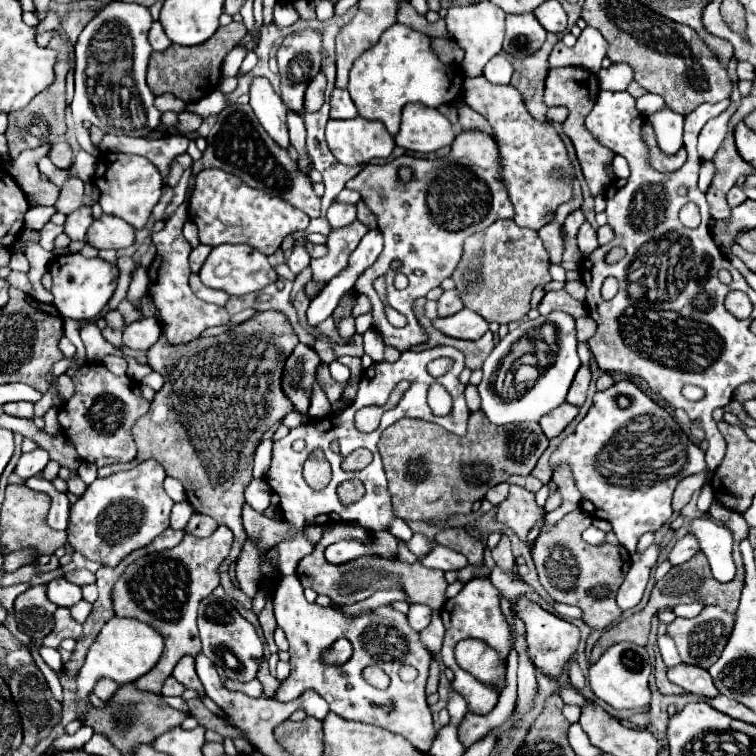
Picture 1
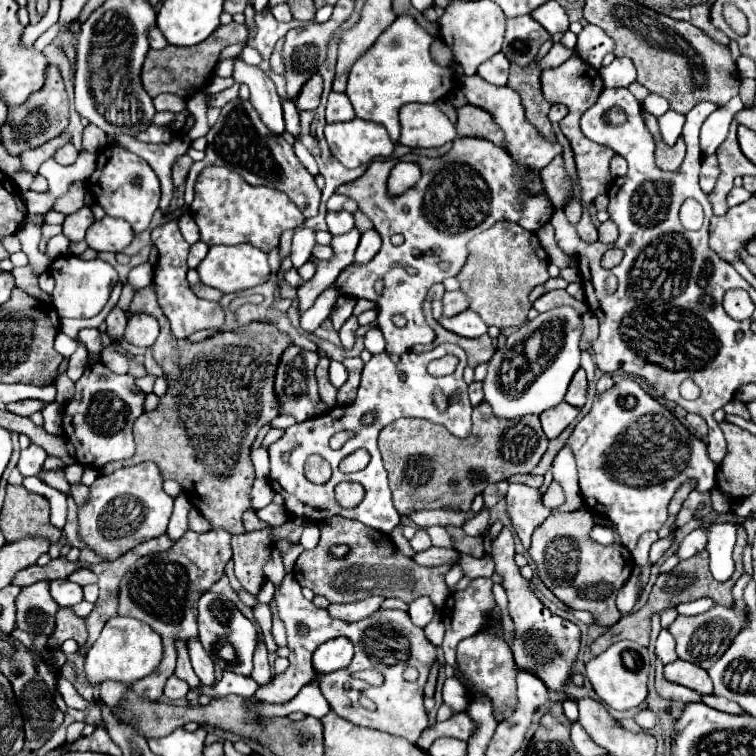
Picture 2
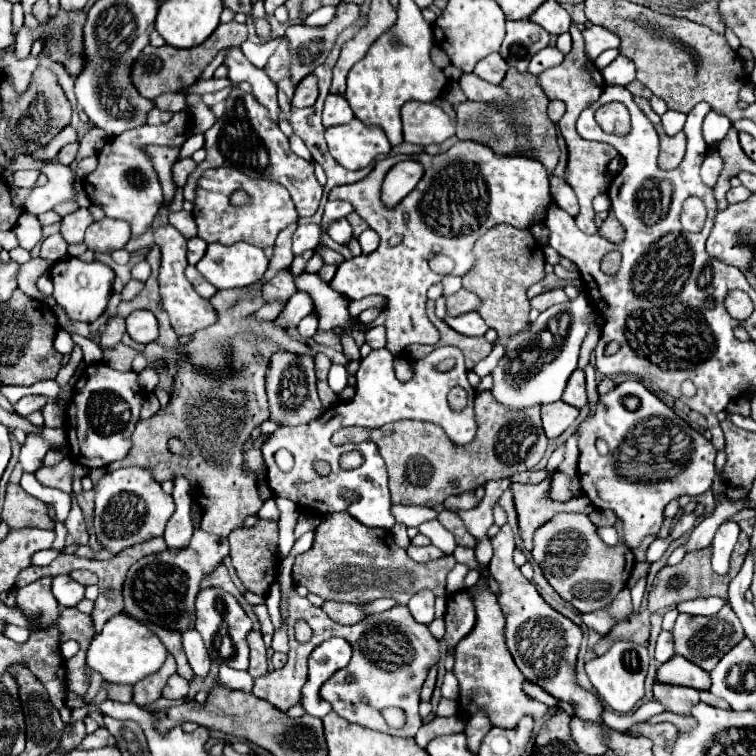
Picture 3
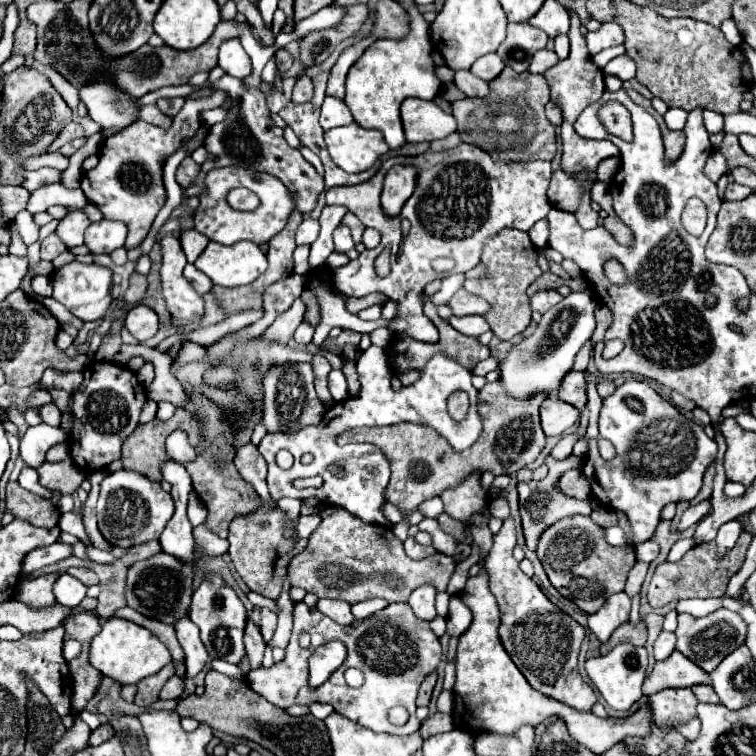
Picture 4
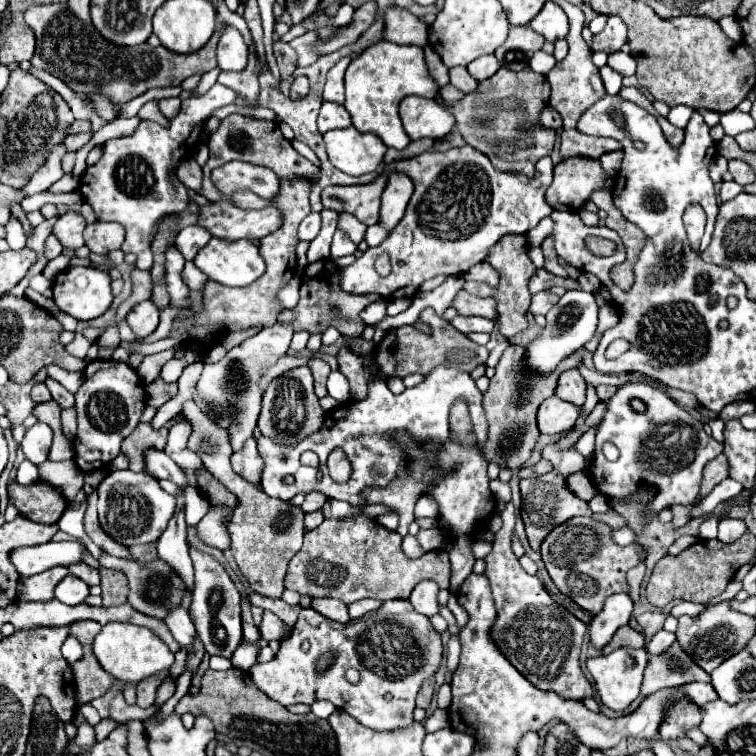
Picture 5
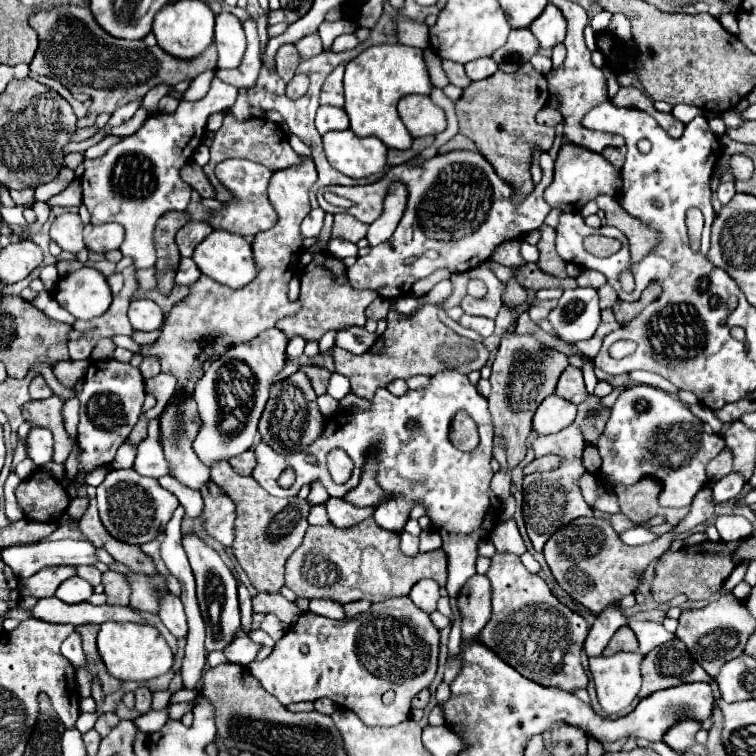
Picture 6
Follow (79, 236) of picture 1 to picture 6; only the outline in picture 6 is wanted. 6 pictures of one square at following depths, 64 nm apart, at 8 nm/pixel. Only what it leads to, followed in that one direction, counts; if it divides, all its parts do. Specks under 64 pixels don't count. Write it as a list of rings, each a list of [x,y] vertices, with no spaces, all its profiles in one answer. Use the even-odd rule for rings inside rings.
[[[62,214],[52,222],[50,238],[56,240],[62,250],[78,254],[84,248],[82,228],[84,228],[84,224],[78,214]]]

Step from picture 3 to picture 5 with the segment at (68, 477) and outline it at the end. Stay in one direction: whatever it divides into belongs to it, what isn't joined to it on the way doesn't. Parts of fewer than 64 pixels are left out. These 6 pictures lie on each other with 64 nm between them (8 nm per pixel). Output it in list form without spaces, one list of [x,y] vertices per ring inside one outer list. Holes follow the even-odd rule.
[[[46,460],[44,464],[38,466],[38,470],[40,470],[40,480],[60,490],[60,494],[64,494],[68,502],[72,502],[84,486],[84,472],[76,466],[74,460],[66,460],[66,462]]]

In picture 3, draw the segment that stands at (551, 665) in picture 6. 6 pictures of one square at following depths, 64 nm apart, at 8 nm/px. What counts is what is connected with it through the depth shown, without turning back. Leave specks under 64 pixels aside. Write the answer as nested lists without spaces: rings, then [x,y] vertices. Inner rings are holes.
[[[508,524],[500,528],[500,532],[492,538],[494,556],[490,560],[490,574],[500,584],[500,606],[506,616],[506,644],[508,650],[520,668],[520,672],[532,680],[534,684],[542,686],[548,694],[552,694],[560,702],[570,702],[576,708],[576,716],[586,722],[602,724],[602,702],[576,684],[576,656],[582,640],[582,630],[572,620],[550,608],[542,596],[536,592],[534,584],[526,580],[520,568],[512,562],[514,552],[514,532]]]

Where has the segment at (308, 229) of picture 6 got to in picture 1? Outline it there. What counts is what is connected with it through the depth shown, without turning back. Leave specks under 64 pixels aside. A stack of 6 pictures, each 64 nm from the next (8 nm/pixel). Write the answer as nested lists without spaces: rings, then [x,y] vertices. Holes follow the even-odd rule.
[[[306,238],[296,240],[296,244],[294,244],[294,252],[292,252],[290,258],[288,258],[288,268],[290,268],[290,272],[292,272],[294,276],[298,276],[304,268],[310,266],[310,256],[308,256],[308,252],[306,252],[304,246],[302,246],[304,242],[306,242]]]

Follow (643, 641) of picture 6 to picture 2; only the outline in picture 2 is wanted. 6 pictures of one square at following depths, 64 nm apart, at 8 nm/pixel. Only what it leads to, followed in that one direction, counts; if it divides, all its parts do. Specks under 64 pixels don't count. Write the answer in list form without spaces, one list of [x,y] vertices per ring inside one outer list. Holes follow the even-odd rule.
[[[662,630],[660,636],[658,636],[658,640],[656,640],[656,654],[660,656],[660,660],[664,664],[670,664],[670,662],[674,662],[678,658],[676,652],[674,652],[674,638],[672,638],[672,634],[668,630]]]

